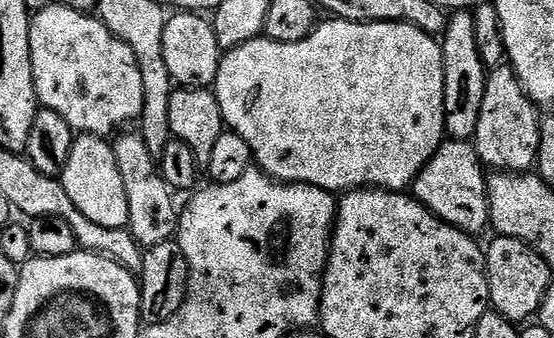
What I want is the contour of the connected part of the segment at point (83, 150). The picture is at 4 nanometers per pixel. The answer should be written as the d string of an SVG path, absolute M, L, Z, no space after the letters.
M77 135L73 139L64 172L58 179L66 194L70 194L70 202L74 202L74 206L78 206L78 210L82 210L82 214L86 214L90 222L98 222L98 226L107 228L127 228L130 206L126 206L126 186L122 186L122 174L118 171L118 162L114 162L112 144L105 137Z

